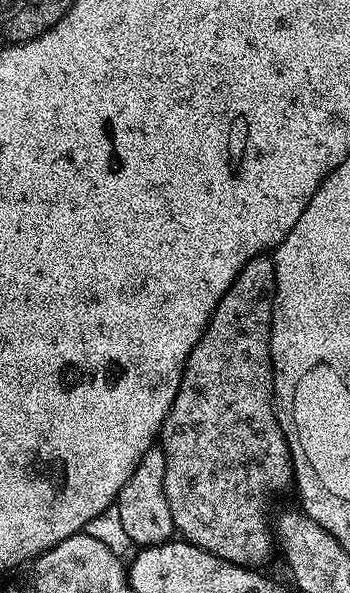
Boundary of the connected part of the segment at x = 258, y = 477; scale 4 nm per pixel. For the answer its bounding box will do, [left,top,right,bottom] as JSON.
[159,256,294,568]

